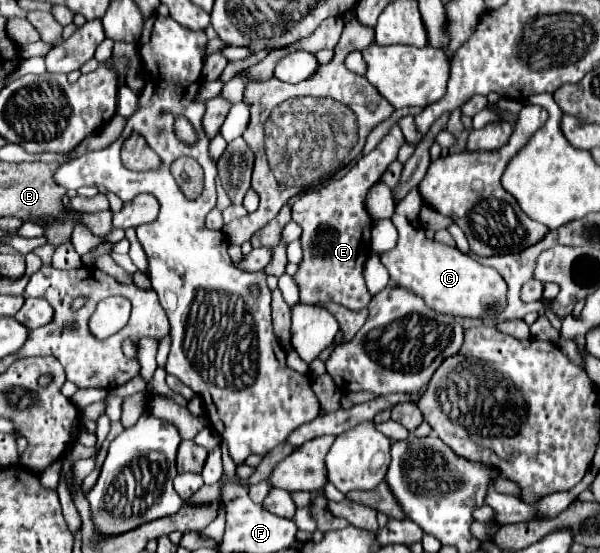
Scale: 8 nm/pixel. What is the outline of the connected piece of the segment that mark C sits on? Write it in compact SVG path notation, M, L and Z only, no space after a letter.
M415 186L409 194L395 206L391 222L399 230L399 242L391 252L381 254L381 262L389 270L391 280L421 296L425 304L439 312L457 318L497 318L507 306L507 282L495 268L483 266L473 260L469 254L463 254L459 248L439 244L425 238L425 230L419 222L421 196Z

